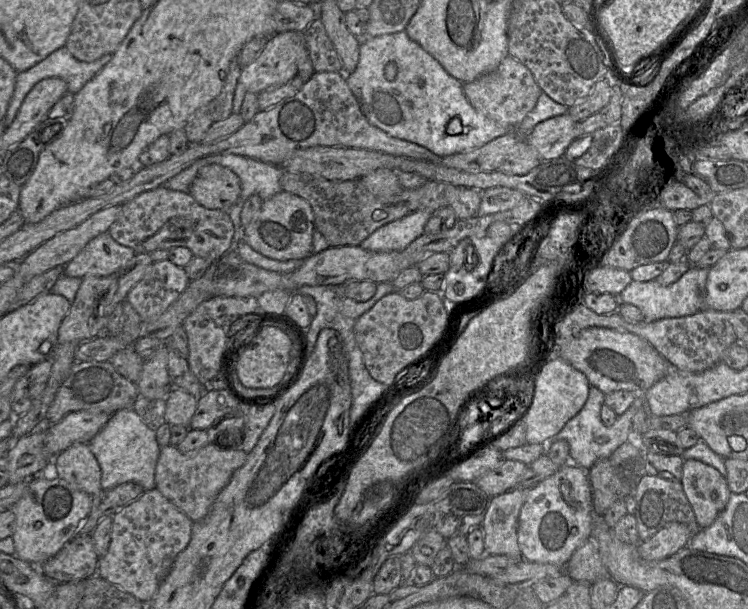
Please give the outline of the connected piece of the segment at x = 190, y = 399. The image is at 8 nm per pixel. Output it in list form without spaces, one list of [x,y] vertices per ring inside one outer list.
[[[172,388],[163,402],[163,418],[170,425],[190,428],[190,421],[196,411],[198,399],[189,392]]]

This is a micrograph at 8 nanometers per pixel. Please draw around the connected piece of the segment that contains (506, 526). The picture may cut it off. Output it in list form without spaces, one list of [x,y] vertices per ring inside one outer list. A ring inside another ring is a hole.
[[[512,489],[492,497],[481,528],[486,554],[524,560],[518,545],[518,516],[530,489]]]

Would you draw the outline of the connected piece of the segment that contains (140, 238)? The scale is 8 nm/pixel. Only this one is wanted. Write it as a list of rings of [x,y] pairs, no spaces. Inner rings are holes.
[[[162,185],[142,192],[122,204],[119,216],[108,232],[116,242],[132,248],[136,253],[151,253],[157,249],[182,246],[189,248],[195,256],[216,260],[230,250],[234,237],[234,226],[227,212],[205,208],[190,193],[172,190]]]

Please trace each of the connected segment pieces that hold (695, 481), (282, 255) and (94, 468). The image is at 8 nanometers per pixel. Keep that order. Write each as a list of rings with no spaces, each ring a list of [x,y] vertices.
[[[695,459],[683,461],[680,480],[700,528],[709,527],[726,507],[731,491],[714,467]]]
[[[282,190],[263,200],[257,216],[243,228],[243,241],[262,255],[281,261],[305,259],[313,251],[315,216],[311,205],[302,197]]]
[[[75,443],[62,451],[53,459],[49,471],[90,496],[103,490],[101,468],[88,443]]]

